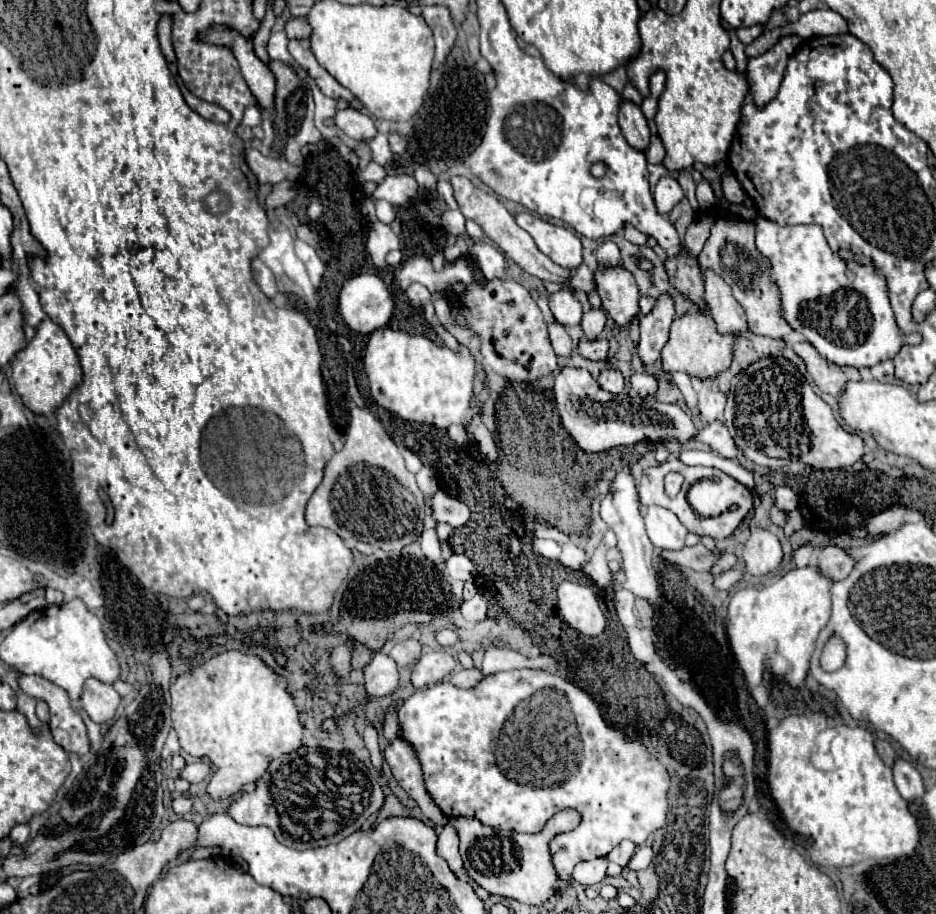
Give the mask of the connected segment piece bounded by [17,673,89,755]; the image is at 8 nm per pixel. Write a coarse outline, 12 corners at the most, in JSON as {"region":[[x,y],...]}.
{"region":[[19,675],[25,695],[51,709],[49,729],[67,753],[87,753],[87,729],[61,687]]}

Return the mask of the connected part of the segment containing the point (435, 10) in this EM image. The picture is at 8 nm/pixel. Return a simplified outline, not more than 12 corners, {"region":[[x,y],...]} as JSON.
{"region":[[409,7],[433,31],[433,69],[457,39],[449,9]]}

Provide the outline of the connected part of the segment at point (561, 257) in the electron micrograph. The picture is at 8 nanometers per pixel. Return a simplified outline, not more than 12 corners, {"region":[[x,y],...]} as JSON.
{"region":[[527,211],[515,221],[537,249],[565,269],[583,263],[583,245],[567,227]]}

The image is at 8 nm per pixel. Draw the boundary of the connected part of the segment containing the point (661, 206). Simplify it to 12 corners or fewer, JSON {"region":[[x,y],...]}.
{"region":[[675,177],[659,179],[653,199],[667,215],[683,199]]}

